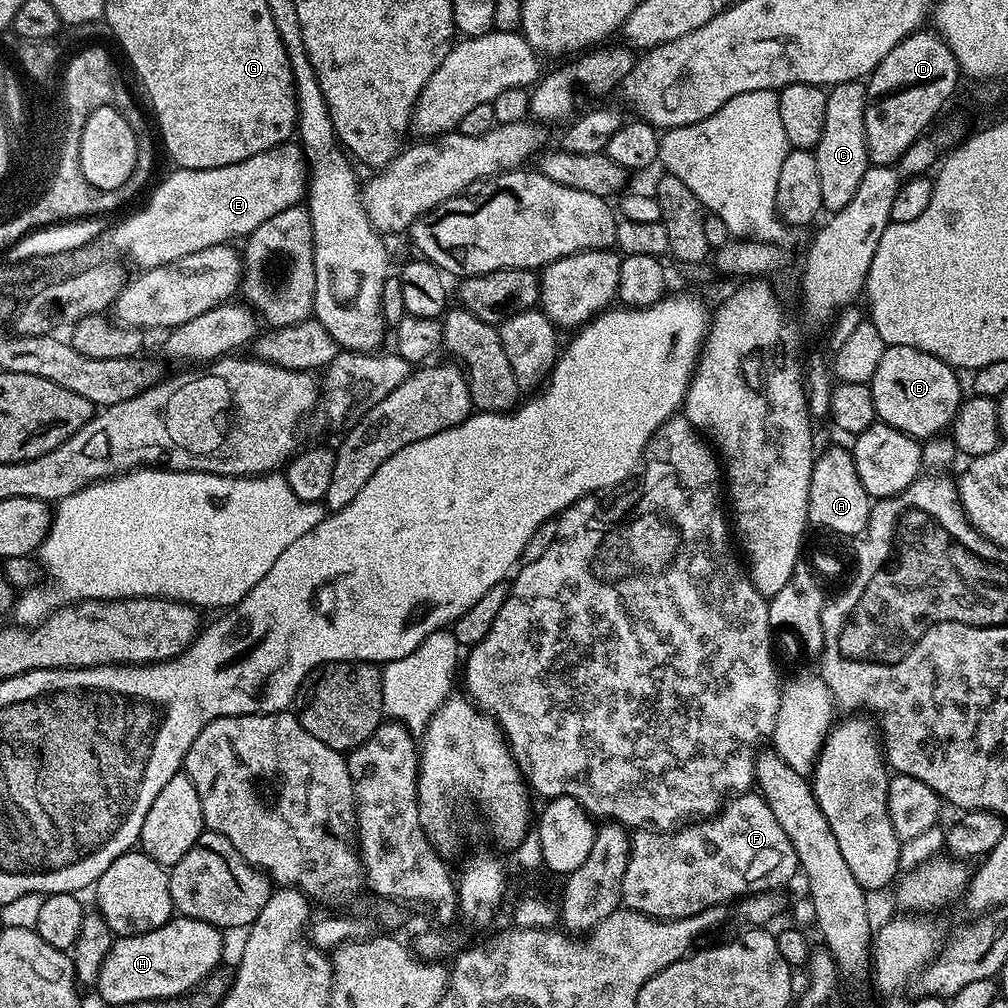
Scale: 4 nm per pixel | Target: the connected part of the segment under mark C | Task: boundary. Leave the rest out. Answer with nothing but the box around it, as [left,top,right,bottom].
[814,80,870,213]

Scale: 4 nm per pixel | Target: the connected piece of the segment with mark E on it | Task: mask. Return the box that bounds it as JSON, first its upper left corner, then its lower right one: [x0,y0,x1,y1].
[111,142,309,269]

